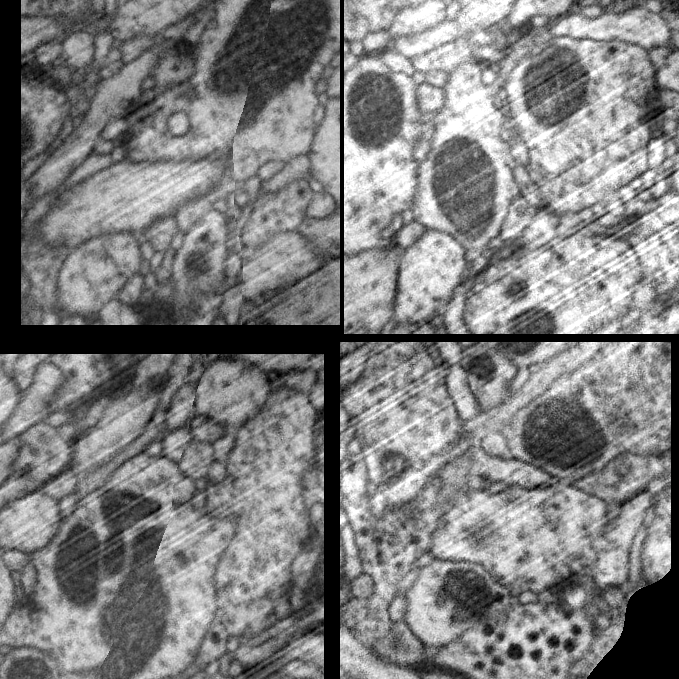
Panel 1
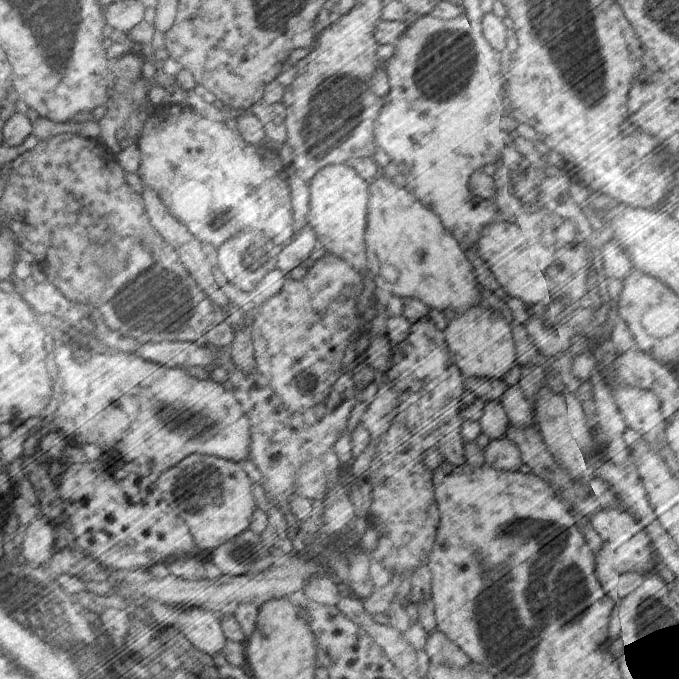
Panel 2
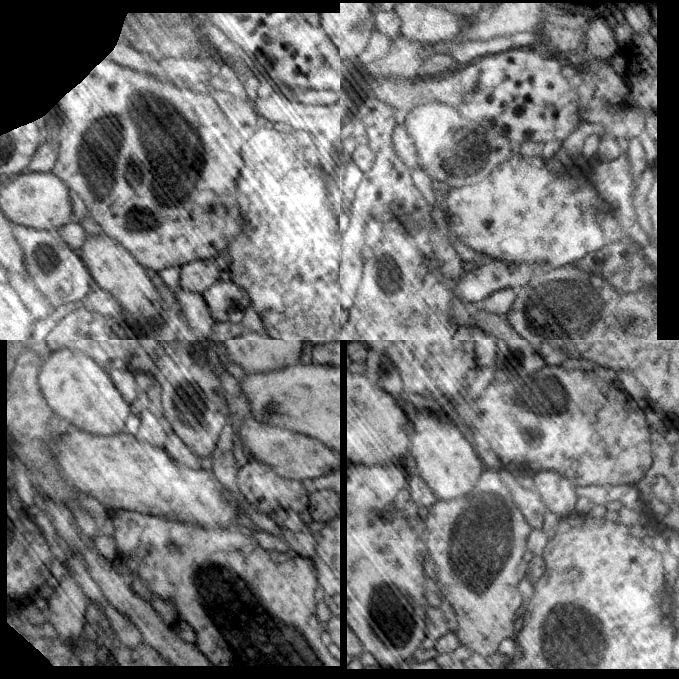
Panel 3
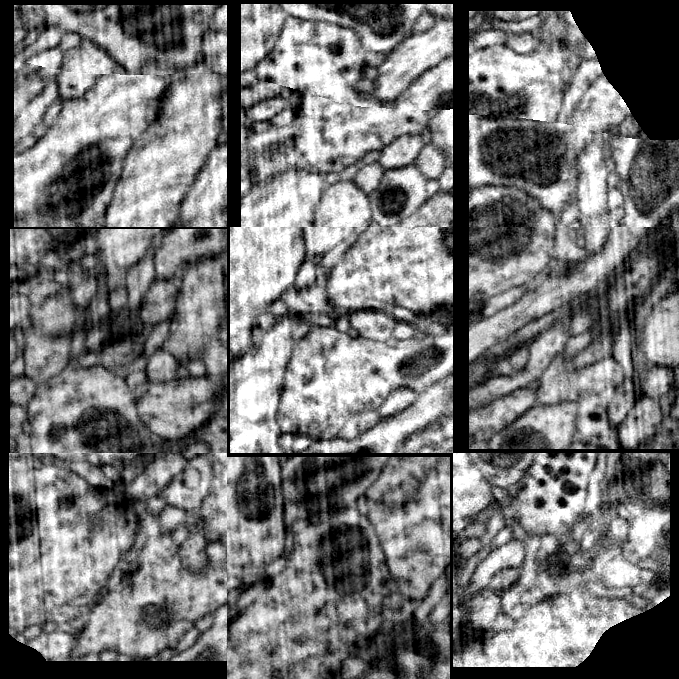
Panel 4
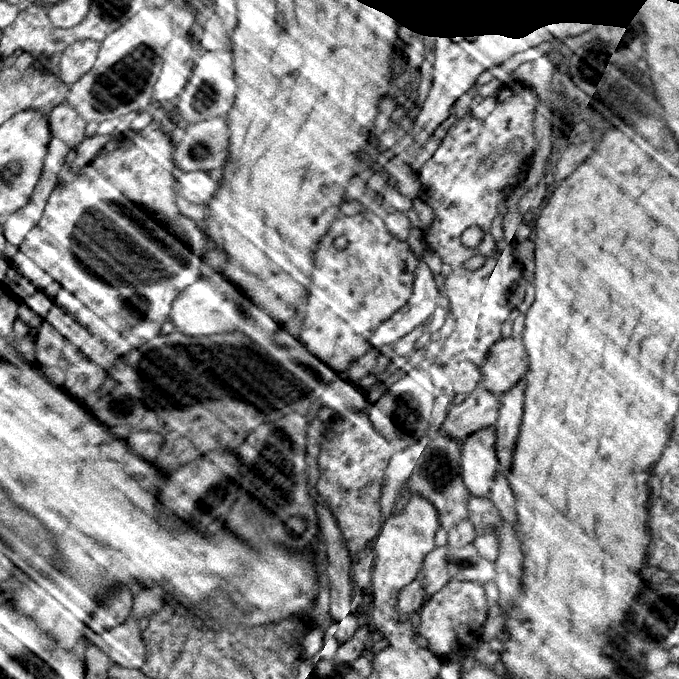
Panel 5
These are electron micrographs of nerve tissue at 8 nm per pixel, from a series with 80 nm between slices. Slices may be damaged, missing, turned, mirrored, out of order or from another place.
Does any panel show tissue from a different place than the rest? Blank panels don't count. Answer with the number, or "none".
5

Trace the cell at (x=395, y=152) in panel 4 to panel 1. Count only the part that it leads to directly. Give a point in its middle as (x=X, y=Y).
(x=187, y=398)

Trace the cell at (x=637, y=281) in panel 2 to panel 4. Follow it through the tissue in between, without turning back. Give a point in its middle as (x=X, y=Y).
(x=245, y=25)

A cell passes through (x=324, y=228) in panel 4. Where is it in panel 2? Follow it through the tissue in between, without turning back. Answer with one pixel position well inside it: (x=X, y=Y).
(x=482, y=341)

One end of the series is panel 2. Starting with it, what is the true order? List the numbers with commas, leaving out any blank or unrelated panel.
2, 1, 3, 4

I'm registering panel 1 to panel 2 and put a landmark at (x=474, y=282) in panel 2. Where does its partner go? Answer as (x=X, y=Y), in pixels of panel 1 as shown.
(x=294, y=298)

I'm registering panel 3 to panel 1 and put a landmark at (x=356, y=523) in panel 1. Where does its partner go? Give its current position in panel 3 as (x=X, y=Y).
(x=355, y=223)

